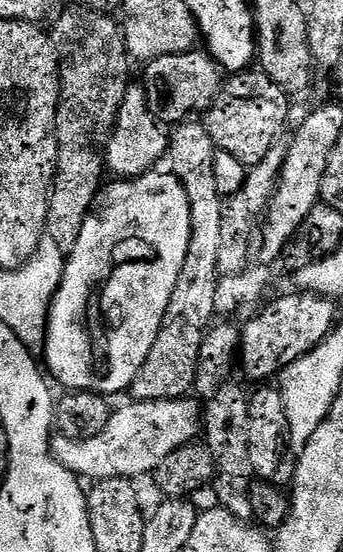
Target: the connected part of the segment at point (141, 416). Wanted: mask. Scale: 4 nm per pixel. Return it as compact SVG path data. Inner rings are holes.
M184 397L171 400L147 400L145 402L129 401L126 407L121 407L118 411L116 408L110 414L103 433L99 433L95 437L69 439L66 435L58 434L51 443L53 457L68 471L72 471L74 475L85 481L109 478L123 478L133 481L136 480L136 475L147 474L148 476L156 470L165 457L180 447L190 446L196 440L193 439L196 435L198 438L199 432L202 430L202 408L198 404L196 407L191 400L193 399Z

